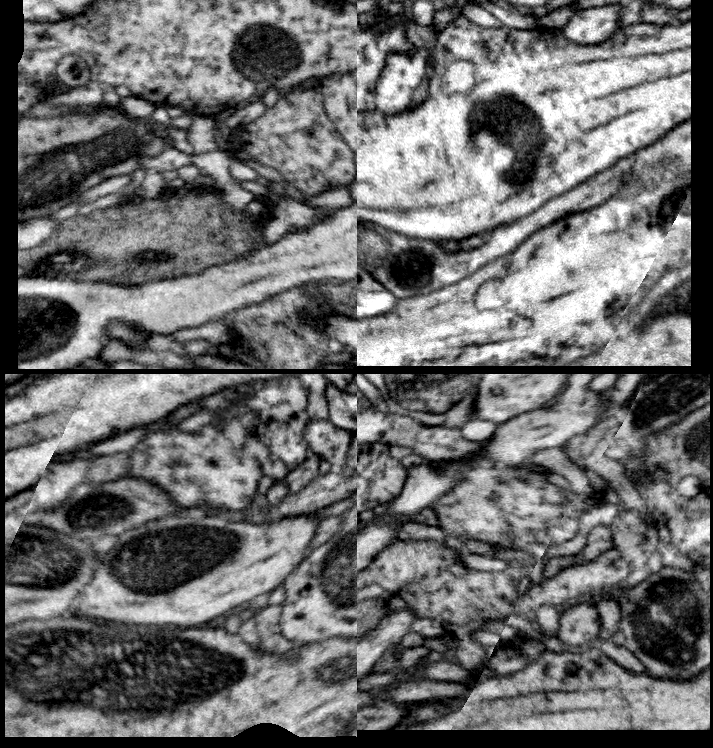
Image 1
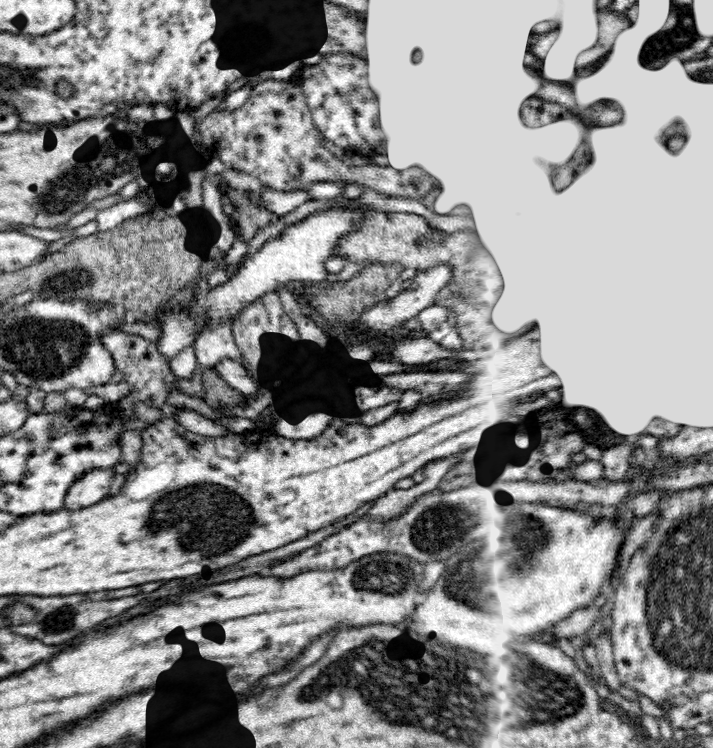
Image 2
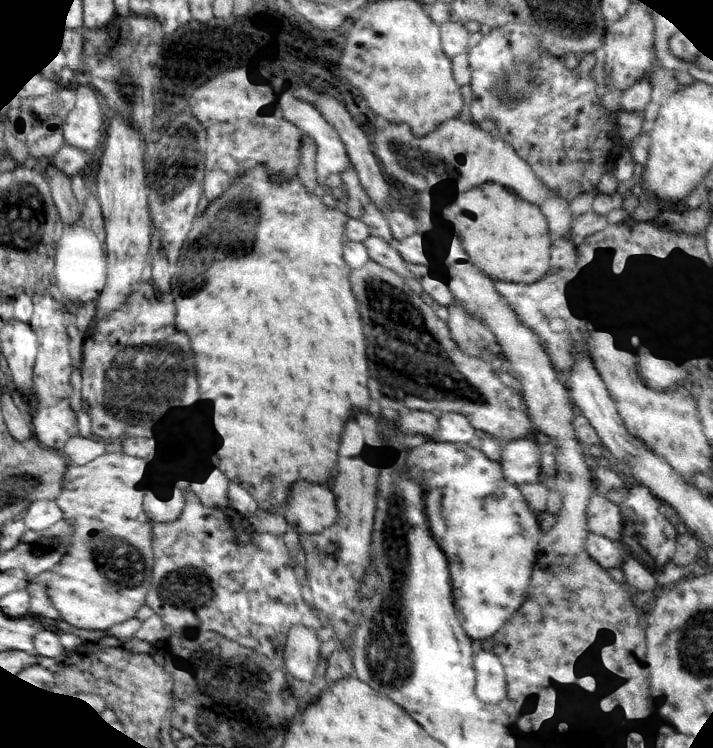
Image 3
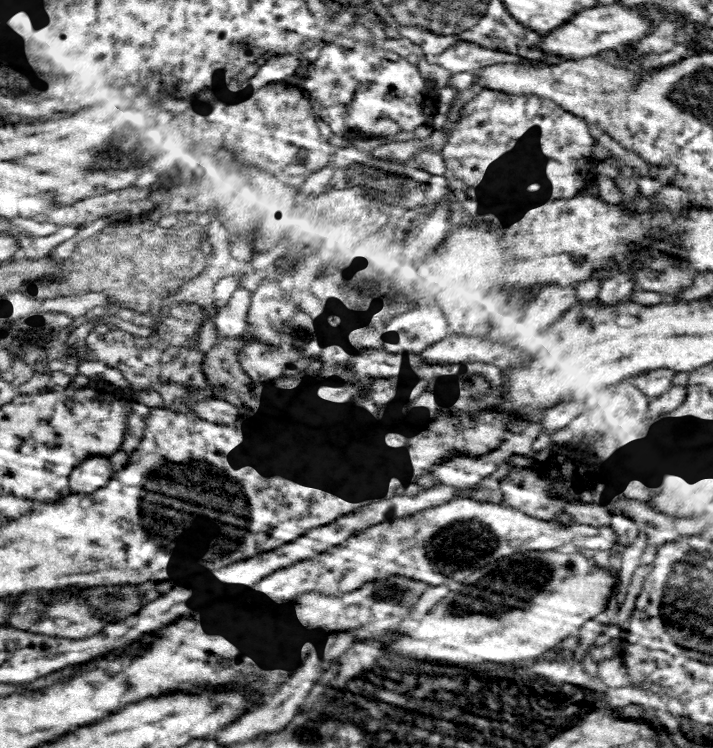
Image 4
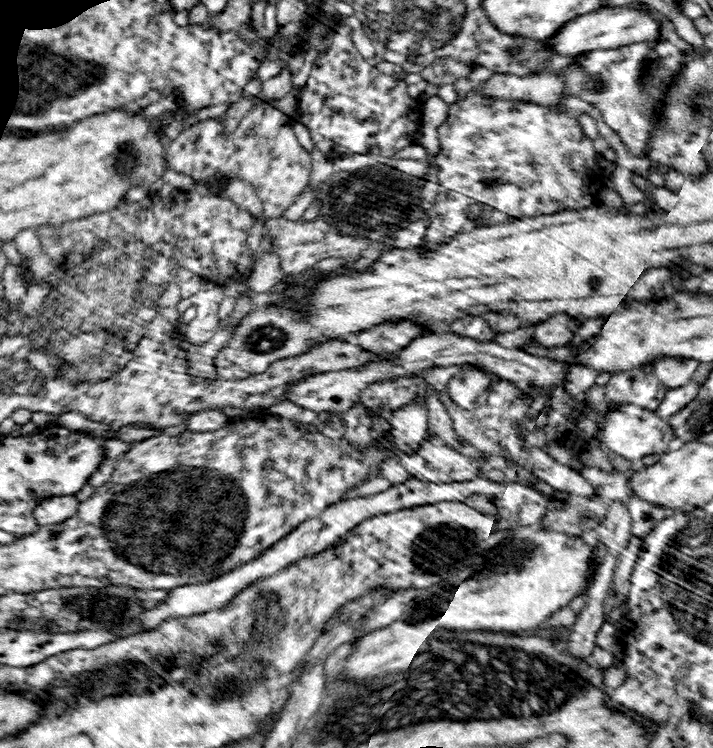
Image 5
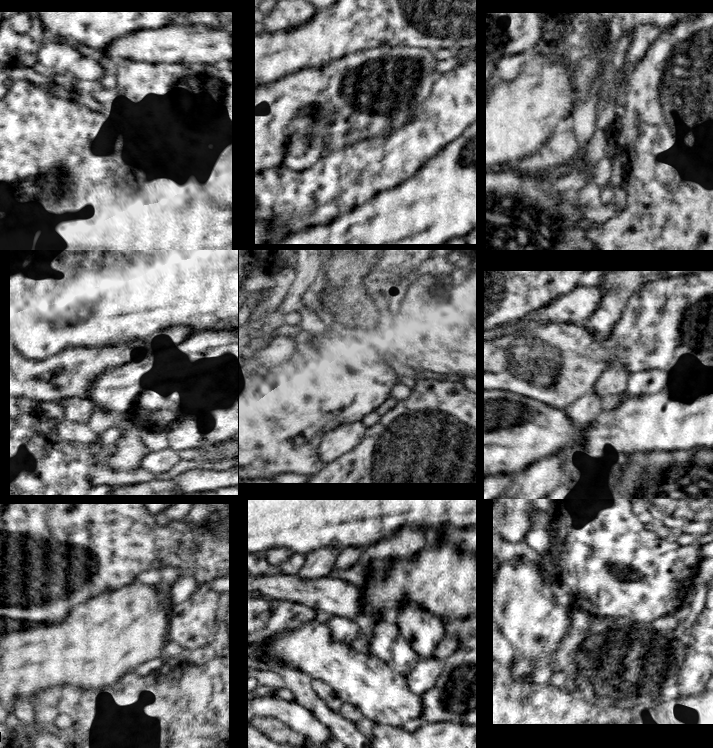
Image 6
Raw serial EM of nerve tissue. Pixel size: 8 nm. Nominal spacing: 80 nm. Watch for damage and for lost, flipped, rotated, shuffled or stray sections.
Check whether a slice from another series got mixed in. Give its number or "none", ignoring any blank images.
3

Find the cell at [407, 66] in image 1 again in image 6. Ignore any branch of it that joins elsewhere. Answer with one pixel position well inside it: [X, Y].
[336, 443]

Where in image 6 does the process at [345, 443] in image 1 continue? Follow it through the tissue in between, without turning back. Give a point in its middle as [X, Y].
[382, 696]

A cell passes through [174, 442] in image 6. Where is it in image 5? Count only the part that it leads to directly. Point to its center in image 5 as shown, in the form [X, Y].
[409, 426]

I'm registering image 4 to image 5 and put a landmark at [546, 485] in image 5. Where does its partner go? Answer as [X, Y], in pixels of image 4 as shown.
[548, 511]

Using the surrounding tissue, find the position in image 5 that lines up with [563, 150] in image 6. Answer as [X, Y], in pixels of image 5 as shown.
[559, 624]

